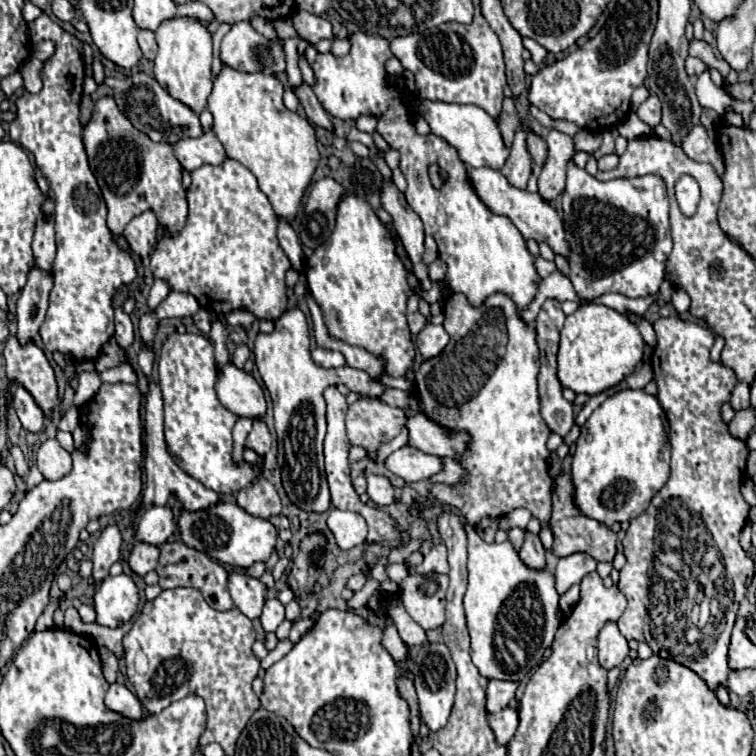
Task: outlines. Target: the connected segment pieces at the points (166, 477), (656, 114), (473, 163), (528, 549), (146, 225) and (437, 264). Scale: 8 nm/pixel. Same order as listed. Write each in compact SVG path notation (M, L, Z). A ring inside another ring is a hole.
M148 383L148 391L146 391L146 415L144 415L144 433L146 433L146 459L144 459L144 467L146 467L146 489L143 492L143 505L164 505L170 497L176 497L184 509L190 511L198 511L204 507L210 507L214 503L218 503L218 493L214 493L212 489L204 487L200 481L192 479L186 471L182 471L172 455L168 455L166 449L166 441L164 441L164 403L162 403L162 395L160 395L160 385L158 383Z
M650 93L650 97L638 107L636 115L648 125L648 127L656 127L660 123L660 117L662 117L662 107L660 107L660 99L656 99L656 95Z
M422 101L422 117L428 121L432 133L446 139L460 155L460 159L468 167L490 167L490 169L502 169L510 147L504 145L502 133L498 129L498 121L492 119L484 109L476 105L456 105L456 103L434 103L434 101Z
M524 531L524 543L520 547L520 559L532 567L532 569L542 569L546 565L546 559L544 559L544 547L540 543L540 537L536 533L528 533Z
M144 211L142 215L134 217L124 231L124 235L130 243L130 249L134 253L138 253L144 261L150 257L150 253L154 251L154 247L158 243L158 225L160 223L158 223L156 215L152 211Z
M436 259L436 261L428 267L428 273L430 273L430 279L432 279L432 281L442 281L444 275L446 275L444 261L442 261L442 259Z

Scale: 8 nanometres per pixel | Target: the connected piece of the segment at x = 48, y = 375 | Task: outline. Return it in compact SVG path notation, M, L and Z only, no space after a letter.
M8 337L4 343L4 359L8 379L18 381L36 401L46 417L52 415L58 403L58 389L54 371L34 343L20 343L16 337Z

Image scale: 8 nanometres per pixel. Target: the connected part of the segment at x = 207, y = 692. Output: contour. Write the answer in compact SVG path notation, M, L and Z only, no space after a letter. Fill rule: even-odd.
M176 587L164 589L156 599L146 601L144 609L136 617L134 627L124 635L124 651L126 651L126 675L134 685L134 691L142 705L150 713L158 713L166 709L172 701L180 701L188 695L200 695L208 709L208 725L198 741L198 753L208 743L220 743L226 755L234 755L234 745L240 731L246 727L252 713L260 707L258 695L252 691L252 679L258 675L260 661L252 653L254 643L254 627L246 615L240 611L216 611L206 607L206 601L200 591L192 587ZM140 651L146 657L146 663L140 661Z

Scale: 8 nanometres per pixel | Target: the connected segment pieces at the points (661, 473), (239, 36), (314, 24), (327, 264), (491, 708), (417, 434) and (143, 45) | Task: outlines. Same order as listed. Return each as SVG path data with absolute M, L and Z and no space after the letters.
M622 389L610 395L598 409L592 411L590 419L582 425L572 455L572 485L574 505L580 515L596 519L606 527L612 523L632 521L648 507L654 493L658 493L670 477L670 441L666 431L666 415L656 395L648 395L644 389Z
M248 21L230 25L230 31L220 45L220 59L232 69L246 73L260 71L266 75L278 75L286 69L282 47L270 43Z
M298 9L292 15L292 23L294 23L296 33L308 43L316 43L320 39L334 39L332 25L326 19L318 17L314 13L308 13L304 9Z
M344 193L344 197L338 203L336 213L336 227L330 235L330 239L324 245L324 255L318 255L318 265L306 269L308 287L316 299L316 303L322 309L324 323L328 327L328 333L336 341L344 341L348 345L364 347L374 355L380 355L388 361L386 371L392 377L402 377L412 369L416 347L412 343L412 335L406 323L406 301L410 297L410 287L406 281L406 269L402 265L392 237L388 235L382 221L376 217L374 209L354 193Z
M490 681L486 691L486 711L496 713L508 707L508 703L514 699L518 683L512 681Z
M424 413L408 417L408 429L410 429L408 445L430 455L460 461L470 445L468 431L448 431L446 427L440 427L440 423L428 419Z
M140 31L138 33L138 45L140 45L140 49L148 61L156 59L156 39L152 31Z

